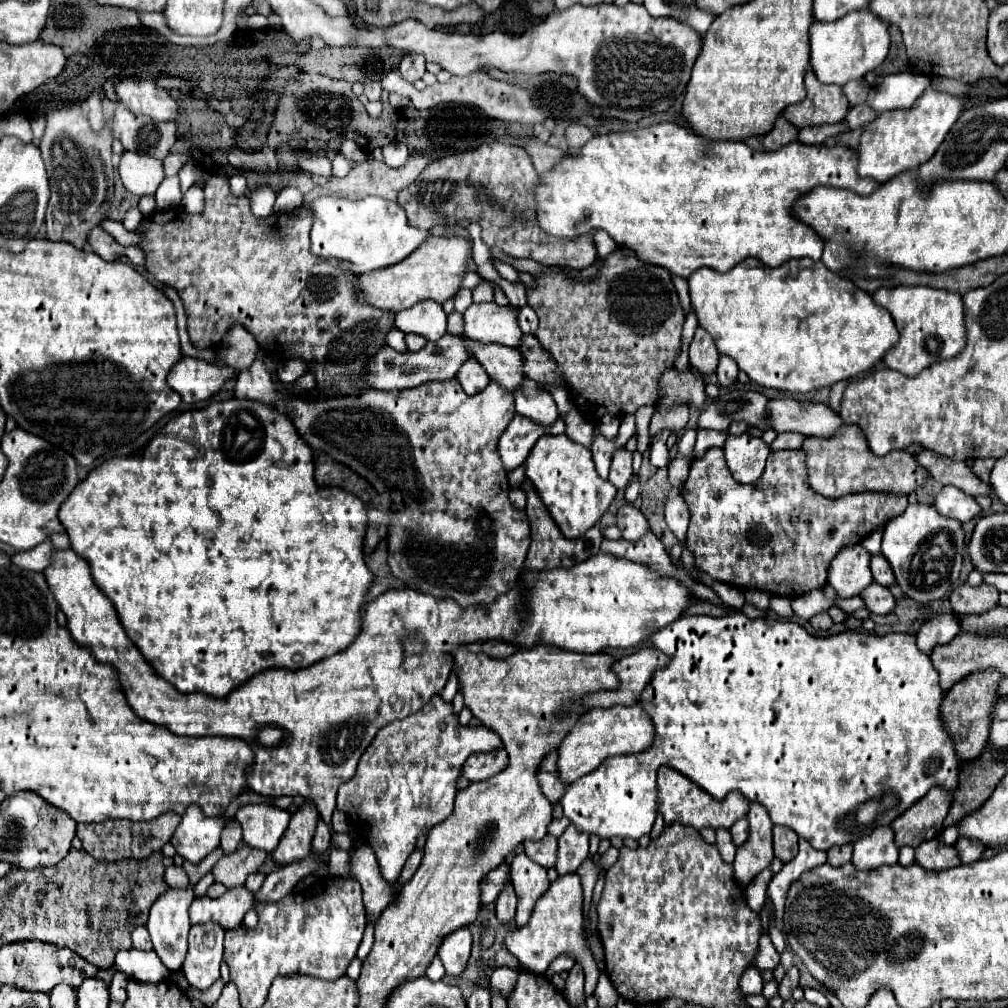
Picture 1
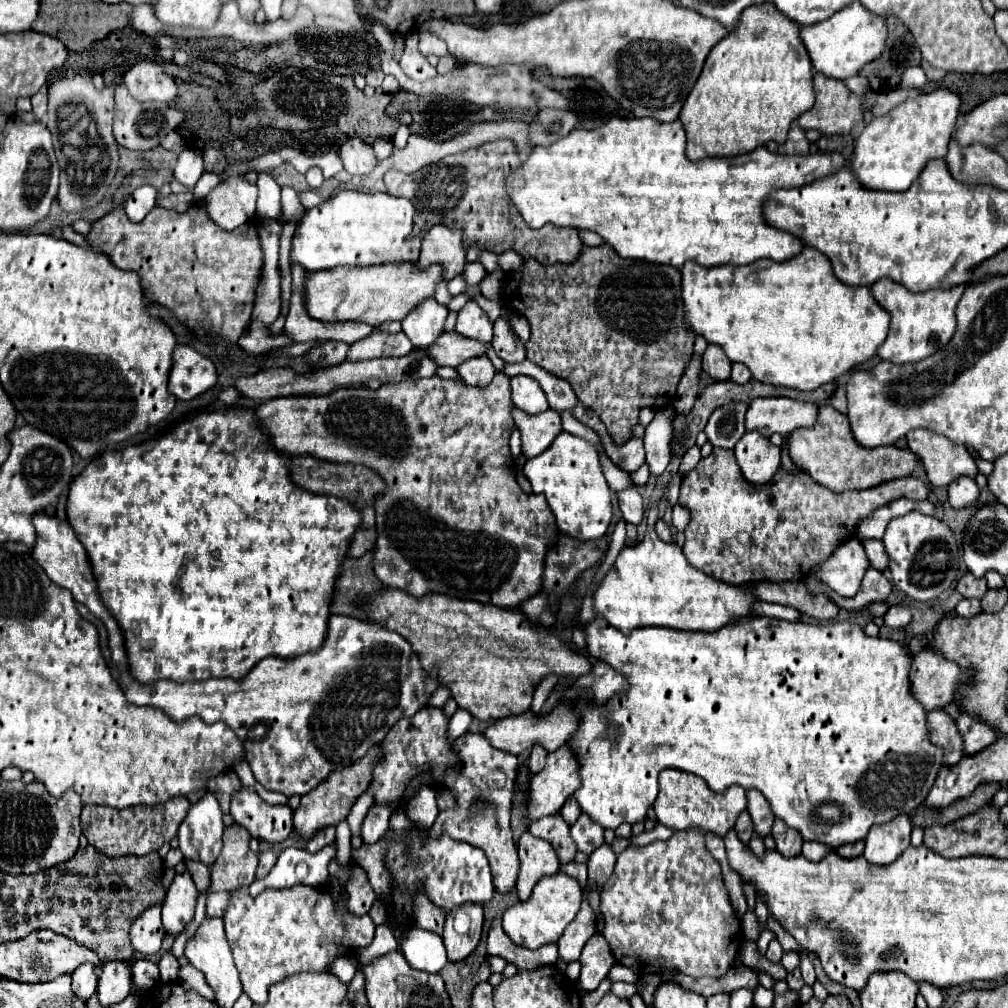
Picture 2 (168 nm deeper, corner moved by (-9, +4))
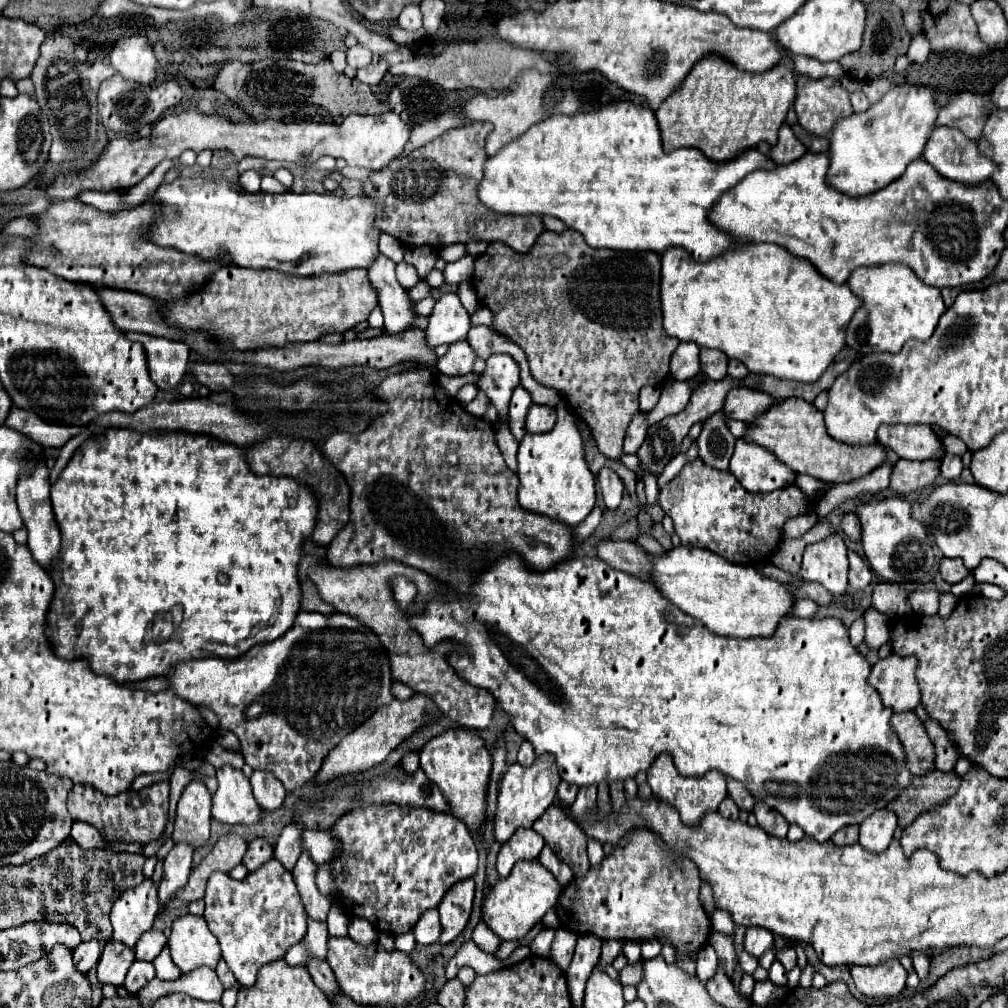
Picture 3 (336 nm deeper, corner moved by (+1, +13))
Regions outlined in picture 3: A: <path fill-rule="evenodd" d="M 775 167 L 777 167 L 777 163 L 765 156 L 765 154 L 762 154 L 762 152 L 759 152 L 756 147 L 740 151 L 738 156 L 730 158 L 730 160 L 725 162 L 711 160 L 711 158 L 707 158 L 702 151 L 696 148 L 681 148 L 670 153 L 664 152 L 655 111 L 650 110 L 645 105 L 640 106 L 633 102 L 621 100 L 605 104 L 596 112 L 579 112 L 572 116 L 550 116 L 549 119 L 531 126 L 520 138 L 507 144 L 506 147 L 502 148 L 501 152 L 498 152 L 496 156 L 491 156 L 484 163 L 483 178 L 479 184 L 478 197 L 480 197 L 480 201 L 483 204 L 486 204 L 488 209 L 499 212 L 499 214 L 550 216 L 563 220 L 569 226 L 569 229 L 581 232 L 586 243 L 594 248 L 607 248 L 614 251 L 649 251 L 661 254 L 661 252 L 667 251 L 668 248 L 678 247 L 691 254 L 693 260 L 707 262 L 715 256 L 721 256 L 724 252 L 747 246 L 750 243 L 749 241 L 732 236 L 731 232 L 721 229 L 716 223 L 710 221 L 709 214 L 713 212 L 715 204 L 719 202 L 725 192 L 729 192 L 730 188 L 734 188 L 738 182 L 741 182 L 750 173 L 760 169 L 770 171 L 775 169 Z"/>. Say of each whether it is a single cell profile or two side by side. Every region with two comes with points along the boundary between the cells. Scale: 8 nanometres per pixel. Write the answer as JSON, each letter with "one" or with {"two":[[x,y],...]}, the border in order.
{"A":"one"}

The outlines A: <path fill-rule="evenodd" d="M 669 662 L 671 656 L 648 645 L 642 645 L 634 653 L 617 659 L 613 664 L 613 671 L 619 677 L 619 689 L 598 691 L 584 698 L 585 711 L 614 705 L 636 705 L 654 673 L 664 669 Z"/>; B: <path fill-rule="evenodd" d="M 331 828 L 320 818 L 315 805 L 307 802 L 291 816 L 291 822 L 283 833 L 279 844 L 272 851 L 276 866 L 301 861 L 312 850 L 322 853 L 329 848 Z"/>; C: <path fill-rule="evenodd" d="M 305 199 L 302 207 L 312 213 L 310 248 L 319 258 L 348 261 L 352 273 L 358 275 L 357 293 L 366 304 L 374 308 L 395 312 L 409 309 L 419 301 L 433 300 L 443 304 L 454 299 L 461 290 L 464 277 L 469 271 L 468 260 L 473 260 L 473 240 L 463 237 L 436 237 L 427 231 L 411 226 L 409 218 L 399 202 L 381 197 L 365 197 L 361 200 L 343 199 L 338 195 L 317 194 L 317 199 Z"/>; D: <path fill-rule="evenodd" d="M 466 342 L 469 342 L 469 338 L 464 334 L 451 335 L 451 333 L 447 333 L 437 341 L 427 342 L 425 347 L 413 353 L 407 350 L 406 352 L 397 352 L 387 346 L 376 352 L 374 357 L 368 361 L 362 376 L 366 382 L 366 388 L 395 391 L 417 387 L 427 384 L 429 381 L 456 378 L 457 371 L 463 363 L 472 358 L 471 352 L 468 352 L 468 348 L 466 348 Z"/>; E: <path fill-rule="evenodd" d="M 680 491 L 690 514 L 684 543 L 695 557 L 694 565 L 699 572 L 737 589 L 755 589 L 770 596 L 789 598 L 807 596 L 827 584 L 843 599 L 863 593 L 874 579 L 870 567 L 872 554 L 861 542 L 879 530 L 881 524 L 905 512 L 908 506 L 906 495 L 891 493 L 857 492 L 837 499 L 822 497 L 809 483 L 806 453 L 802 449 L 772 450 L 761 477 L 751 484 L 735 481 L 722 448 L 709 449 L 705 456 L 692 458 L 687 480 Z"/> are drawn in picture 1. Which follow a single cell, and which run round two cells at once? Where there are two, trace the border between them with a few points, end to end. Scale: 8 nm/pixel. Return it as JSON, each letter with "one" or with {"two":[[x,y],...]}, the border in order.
{"A":"one","B":{"two":[[319,817],[315,823],[311,840],[312,849]]},"C":{"two":[[430,234],[404,259],[384,268],[361,273],[358,276]]},"D":"one","E":{"two":[[860,543],[856,542],[843,546],[834,555],[827,572],[828,583]]}}

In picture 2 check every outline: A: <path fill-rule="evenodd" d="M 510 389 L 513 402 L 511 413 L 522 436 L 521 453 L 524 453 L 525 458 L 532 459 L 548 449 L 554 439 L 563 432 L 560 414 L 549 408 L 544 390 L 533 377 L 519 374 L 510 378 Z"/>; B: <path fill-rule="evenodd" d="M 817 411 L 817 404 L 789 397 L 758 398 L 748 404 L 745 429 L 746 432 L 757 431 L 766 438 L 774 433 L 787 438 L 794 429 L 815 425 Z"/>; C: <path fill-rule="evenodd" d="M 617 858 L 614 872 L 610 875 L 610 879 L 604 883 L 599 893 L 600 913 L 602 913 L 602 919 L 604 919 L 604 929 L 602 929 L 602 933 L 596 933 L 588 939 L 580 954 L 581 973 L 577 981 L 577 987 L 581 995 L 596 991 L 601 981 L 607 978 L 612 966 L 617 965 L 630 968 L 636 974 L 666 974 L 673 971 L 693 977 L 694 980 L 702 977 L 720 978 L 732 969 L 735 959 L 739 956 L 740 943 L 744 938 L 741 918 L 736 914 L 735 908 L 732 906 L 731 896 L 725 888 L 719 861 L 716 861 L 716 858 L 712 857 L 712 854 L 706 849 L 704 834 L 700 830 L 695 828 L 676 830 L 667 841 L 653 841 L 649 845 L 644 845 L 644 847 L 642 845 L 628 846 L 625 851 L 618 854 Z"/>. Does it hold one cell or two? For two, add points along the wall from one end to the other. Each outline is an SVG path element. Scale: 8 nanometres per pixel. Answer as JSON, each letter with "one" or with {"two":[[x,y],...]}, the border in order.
{"A":{"two":[[513,406],[528,413],[542,412],[549,408]]},"B":"one","C":{"two":[[601,933],[609,949],[618,964]]}}

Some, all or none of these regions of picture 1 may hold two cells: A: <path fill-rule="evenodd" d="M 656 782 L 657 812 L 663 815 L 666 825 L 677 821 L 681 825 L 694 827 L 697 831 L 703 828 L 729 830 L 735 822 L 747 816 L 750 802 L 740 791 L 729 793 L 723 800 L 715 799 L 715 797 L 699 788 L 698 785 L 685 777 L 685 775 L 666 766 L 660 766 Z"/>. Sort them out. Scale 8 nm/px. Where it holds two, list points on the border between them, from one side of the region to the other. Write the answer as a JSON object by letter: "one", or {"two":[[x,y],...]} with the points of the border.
{"A":"one"}

